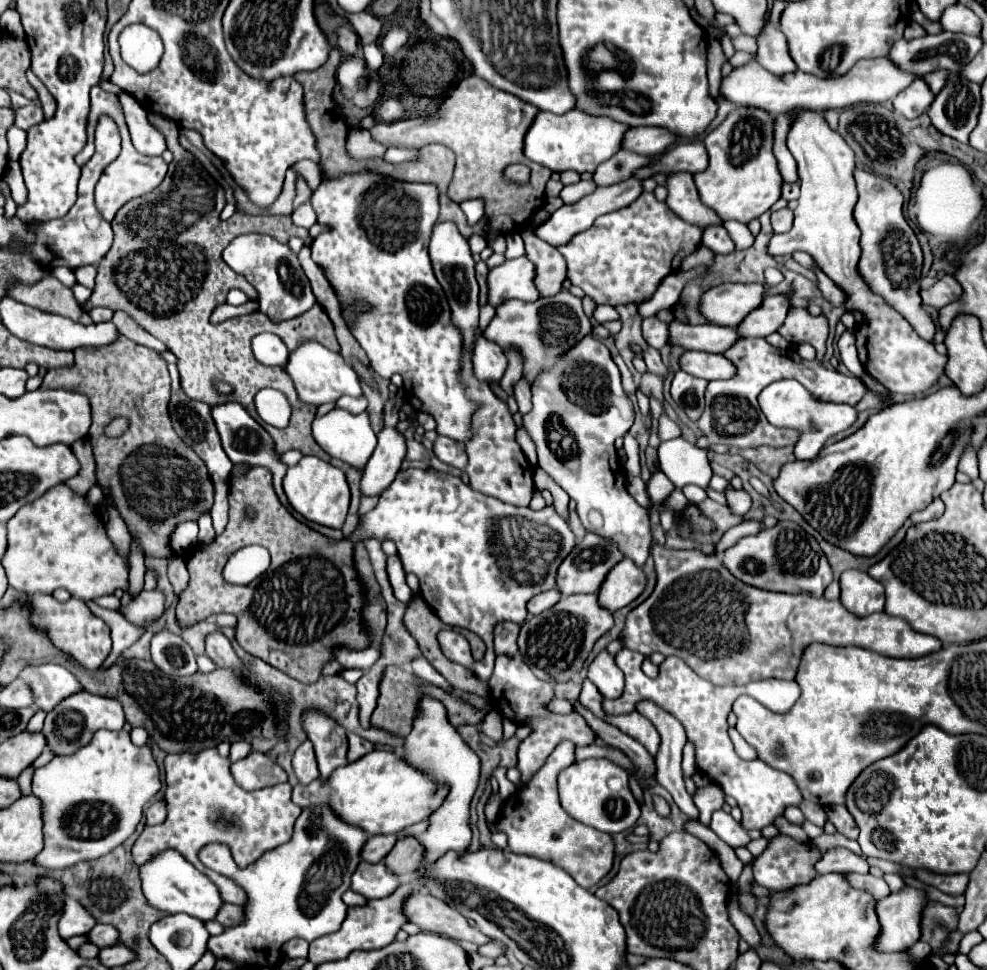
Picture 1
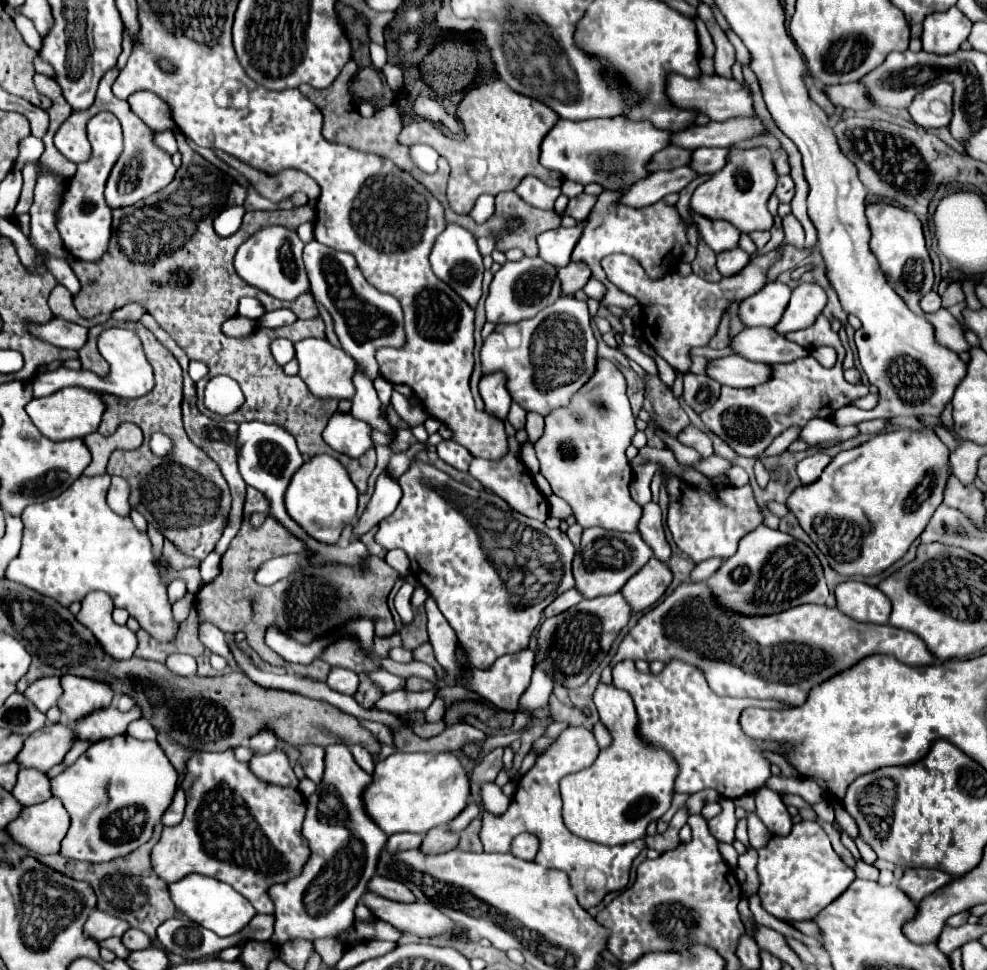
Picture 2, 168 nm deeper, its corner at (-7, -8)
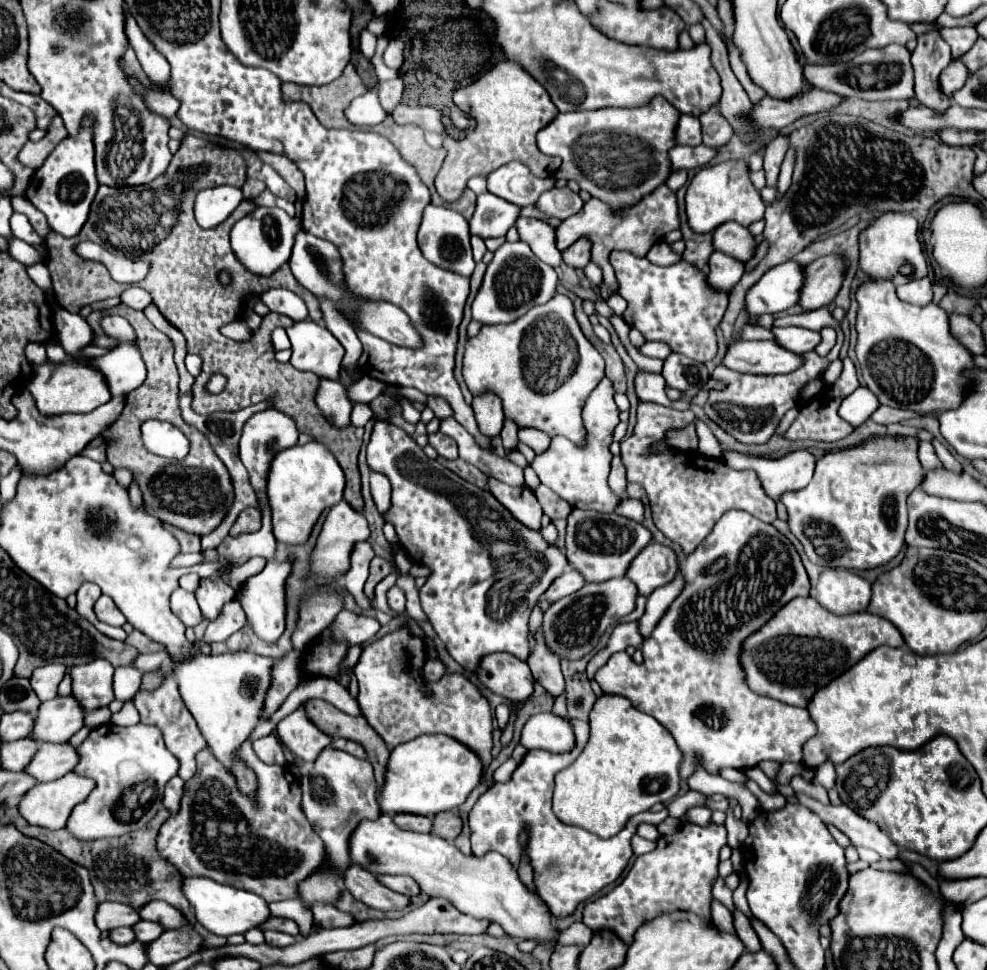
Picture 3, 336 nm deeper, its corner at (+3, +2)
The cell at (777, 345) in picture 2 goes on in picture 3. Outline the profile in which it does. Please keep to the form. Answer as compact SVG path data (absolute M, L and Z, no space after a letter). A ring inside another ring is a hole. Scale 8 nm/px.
M772 326L770 330L774 334L774 340L782 348L786 348L786 350L790 350L794 354L810 352L820 342L820 334L818 332L812 332L812 330L806 330L806 328L796 328L796 326L778 328L778 326Z

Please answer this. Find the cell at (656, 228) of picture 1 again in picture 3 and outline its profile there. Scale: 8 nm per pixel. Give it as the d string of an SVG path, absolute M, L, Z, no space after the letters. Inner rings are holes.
M664 184L664 186L658 186L658 190L652 190L650 194L646 194L646 198L640 198L634 206L626 206L624 210L612 210L612 206L606 206L606 202L598 198L590 198L578 214L566 218L556 228L556 244L558 244L558 250L566 250L578 238L590 238L590 242L594 242L592 262L602 268L604 284L612 292L616 292L618 282L616 282L614 270L608 268L610 250L628 250L634 256L646 256L646 252L658 242L658 236L662 238L662 234L666 236L672 230L680 230L678 204L676 204L674 192Z

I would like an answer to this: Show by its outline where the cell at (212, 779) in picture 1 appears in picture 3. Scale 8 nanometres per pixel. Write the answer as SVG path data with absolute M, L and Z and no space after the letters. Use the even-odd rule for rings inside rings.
M244 742L244 744L238 748L236 758L242 760L246 766L250 766L250 770L254 770L254 774L256 774L256 778L258 778L256 794L254 794L254 796L242 794L242 792L238 790L238 786L236 786L236 778L230 776L230 772L226 770L226 766L222 766L222 762L218 762L218 760L210 754L210 748L206 746L204 750L198 752L198 758L196 758L198 768L196 768L196 774L194 774L194 776L186 782L186 786L184 786L184 796L182 796L178 814L176 814L176 816L170 816L170 818L162 824L162 828L160 828L160 832L158 832L158 838L156 838L158 854L160 854L160 858L164 858L164 860L168 860L170 864L174 864L182 876L206 876L206 878L212 878L212 880L216 880L216 882L230 884L230 886L234 886L234 888L242 888L242 890L254 892L254 894L258 894L260 898L264 898L268 904L270 904L270 902L278 902L278 900L296 898L296 884L298 884L300 880L304 880L306 876L310 876L310 874L322 864L322 860L324 860L324 846L322 846L322 840L316 836L316 832L312 830L312 826L308 824L306 816L304 816L302 810L300 810L300 796L302 796L300 782L298 782L298 778L296 778L286 766L268 766L268 764L260 762L260 760L256 758L256 754L254 754L250 742Z

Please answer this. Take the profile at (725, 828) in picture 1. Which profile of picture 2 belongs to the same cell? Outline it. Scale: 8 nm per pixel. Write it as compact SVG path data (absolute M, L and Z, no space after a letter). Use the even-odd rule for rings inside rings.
M722 798L722 812L708 820L708 830L712 836L720 842L732 842L734 840L734 828L736 828L736 816L734 816L734 802L730 798Z

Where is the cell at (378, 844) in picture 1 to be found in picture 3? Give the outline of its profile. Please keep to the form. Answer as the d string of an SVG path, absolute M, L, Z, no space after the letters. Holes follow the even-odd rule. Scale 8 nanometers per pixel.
M396 814L394 824L402 830L412 830L412 832L430 832L432 828L430 816L416 816L416 814Z

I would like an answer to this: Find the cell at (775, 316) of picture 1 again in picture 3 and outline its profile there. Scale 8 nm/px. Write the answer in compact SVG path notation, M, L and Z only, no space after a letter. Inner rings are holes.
M824 256L804 266L804 284L798 296L798 306L804 310L828 306L840 290L844 268L844 260L836 256Z

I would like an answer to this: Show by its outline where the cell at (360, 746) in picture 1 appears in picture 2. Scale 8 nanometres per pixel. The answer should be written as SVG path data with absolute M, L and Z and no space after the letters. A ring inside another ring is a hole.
M350 746L350 752L352 752L356 764L358 764L364 772L368 772L368 774L374 772L374 762L372 762L372 756L368 754L368 750L364 750L362 746Z

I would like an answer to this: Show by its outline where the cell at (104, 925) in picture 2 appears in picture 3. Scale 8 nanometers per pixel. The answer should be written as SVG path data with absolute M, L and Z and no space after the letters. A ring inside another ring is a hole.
M100 902L96 906L96 914L94 914L96 926L102 932L108 932L112 928L118 926L132 926L140 920L138 912L126 904L118 904L118 902Z

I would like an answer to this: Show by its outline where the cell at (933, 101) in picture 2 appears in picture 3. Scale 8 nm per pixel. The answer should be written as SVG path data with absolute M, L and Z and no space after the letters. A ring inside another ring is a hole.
M950 62L950 66L946 70L942 70L942 78L940 78L942 90L946 90L946 96L952 98L952 92L960 90L964 86L966 78L968 78L966 66L960 62Z

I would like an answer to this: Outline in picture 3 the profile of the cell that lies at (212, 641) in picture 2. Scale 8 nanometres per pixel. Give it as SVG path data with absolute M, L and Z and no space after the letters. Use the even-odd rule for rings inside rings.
M182 588L174 590L174 594L170 596L170 608L172 612L184 622L184 626L198 626L202 622L202 612L198 606L198 600L194 598L192 592L186 592Z

